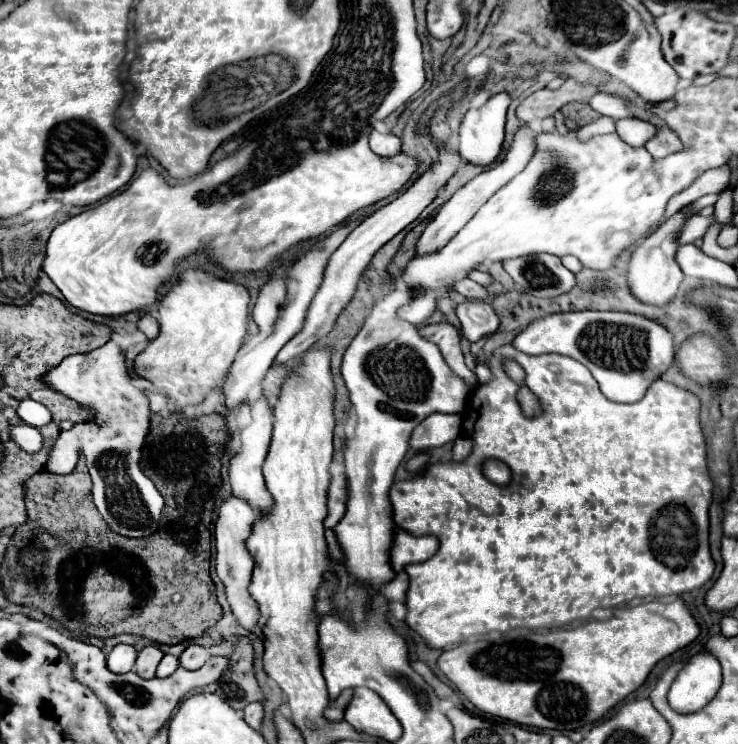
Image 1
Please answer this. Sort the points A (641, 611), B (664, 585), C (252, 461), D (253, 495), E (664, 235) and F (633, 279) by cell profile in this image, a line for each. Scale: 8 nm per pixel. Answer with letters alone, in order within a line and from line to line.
A
B
C D
E F

